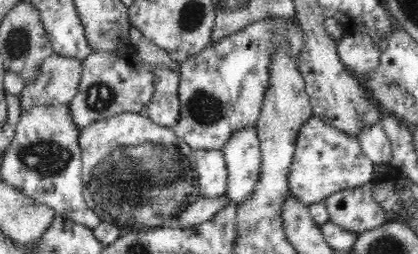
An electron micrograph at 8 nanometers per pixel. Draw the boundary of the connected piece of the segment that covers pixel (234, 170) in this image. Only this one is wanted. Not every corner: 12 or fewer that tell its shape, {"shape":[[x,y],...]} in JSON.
{"shape":[[255,125],[223,152],[225,194],[238,207],[254,193],[261,147]]}

